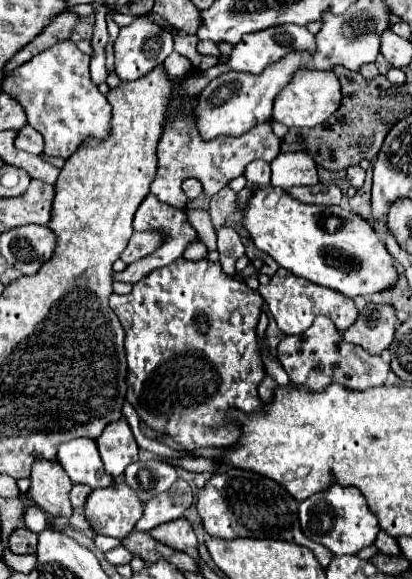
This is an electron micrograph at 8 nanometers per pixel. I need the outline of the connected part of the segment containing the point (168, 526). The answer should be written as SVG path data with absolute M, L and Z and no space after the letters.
M184 517L154 527L150 531L150 535L156 541L160 541L160 543L172 547L172 549L178 549L178 551L194 551L196 545L198 545L194 529L188 523L188 519L184 519Z

